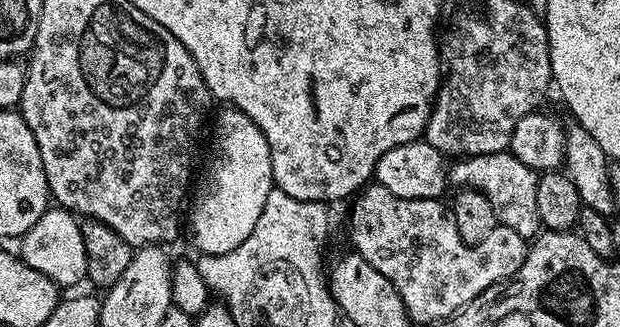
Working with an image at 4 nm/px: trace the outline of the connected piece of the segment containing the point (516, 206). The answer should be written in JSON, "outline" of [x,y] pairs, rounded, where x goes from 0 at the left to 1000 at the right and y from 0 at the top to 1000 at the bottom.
{"outline":[[[816,459],[813,465],[763,477],[752,492],[753,550],[758,572],[769,578],[795,618],[795,642],[802,654],[806,688],[821,703],[834,703],[847,728],[869,719],[873,688],[866,654],[866,557],[871,529],[863,526],[847,495]]]}

